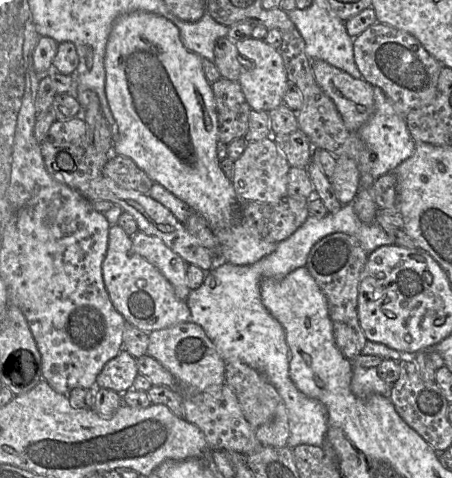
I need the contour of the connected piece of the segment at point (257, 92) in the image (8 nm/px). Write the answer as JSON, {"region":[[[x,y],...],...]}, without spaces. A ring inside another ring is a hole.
{"region":[[[252,37],[236,41],[235,46],[239,56],[252,62],[252,68],[250,69],[242,66],[238,78],[238,83],[251,109],[269,112],[284,103],[283,98],[289,86],[289,80],[279,49],[273,48],[264,40]]]}

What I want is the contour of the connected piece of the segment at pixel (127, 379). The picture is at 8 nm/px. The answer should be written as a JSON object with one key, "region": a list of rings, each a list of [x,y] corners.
{"region":[[[121,349],[113,359],[105,363],[96,378],[97,386],[115,390],[121,395],[133,389],[138,375],[137,360],[126,349]]]}

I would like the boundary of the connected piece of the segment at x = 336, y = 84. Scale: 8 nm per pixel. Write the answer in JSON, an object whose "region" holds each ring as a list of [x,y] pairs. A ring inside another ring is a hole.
{"region":[[[312,60],[311,66],[316,82],[334,102],[345,126],[357,132],[374,111],[374,86],[322,60]]]}

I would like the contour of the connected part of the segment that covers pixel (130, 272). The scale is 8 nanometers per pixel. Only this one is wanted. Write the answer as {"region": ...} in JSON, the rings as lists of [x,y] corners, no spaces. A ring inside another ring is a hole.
{"region":[[[117,223],[110,225],[108,246],[102,263],[105,288],[114,308],[132,324],[145,332],[190,321],[190,308],[180,299],[172,284],[147,259],[132,250],[132,239]]]}

